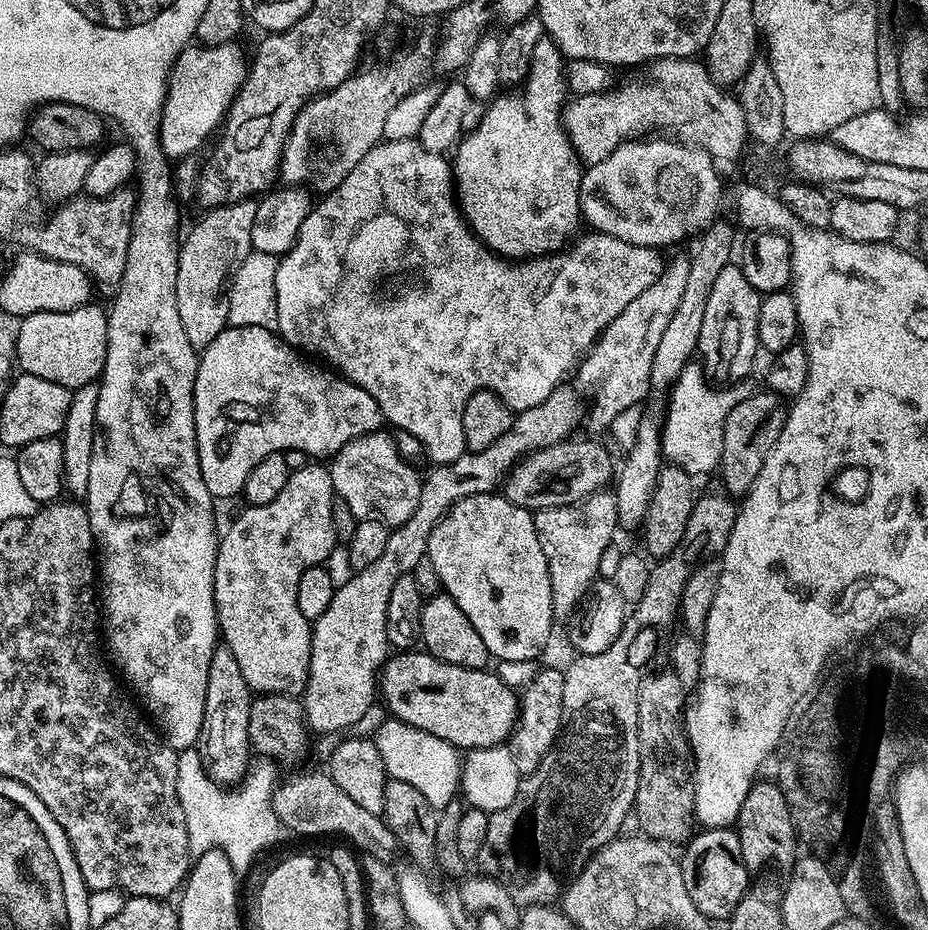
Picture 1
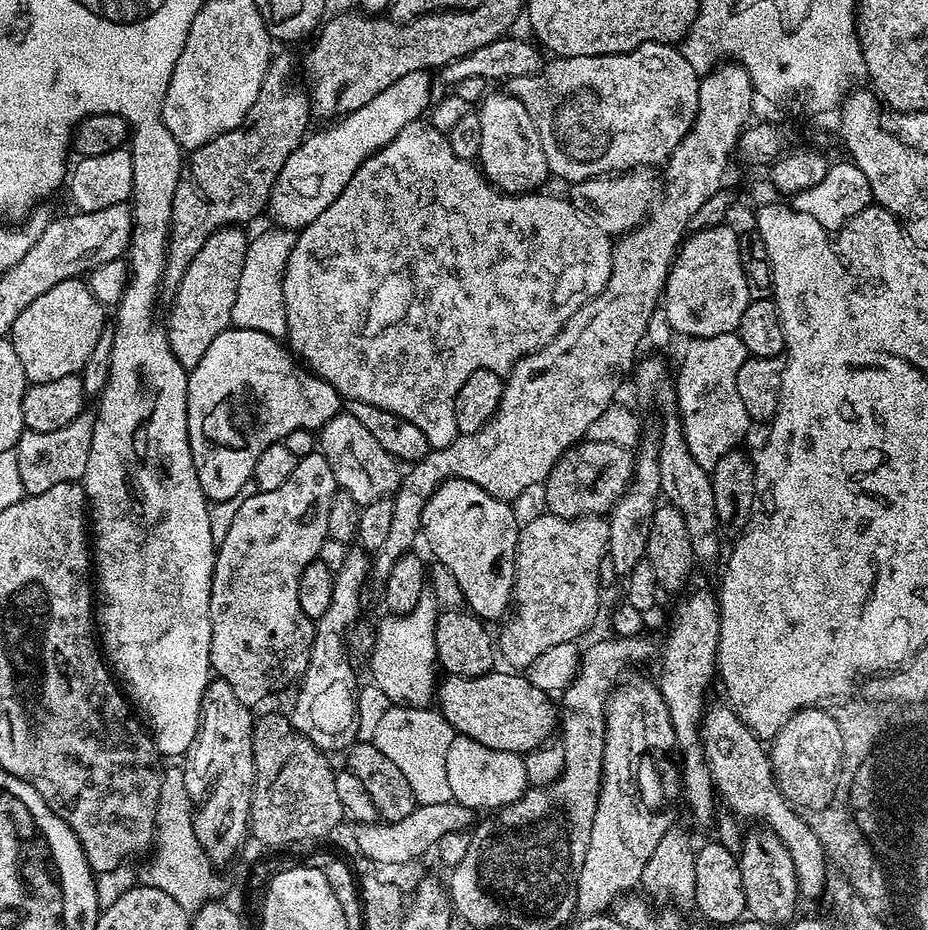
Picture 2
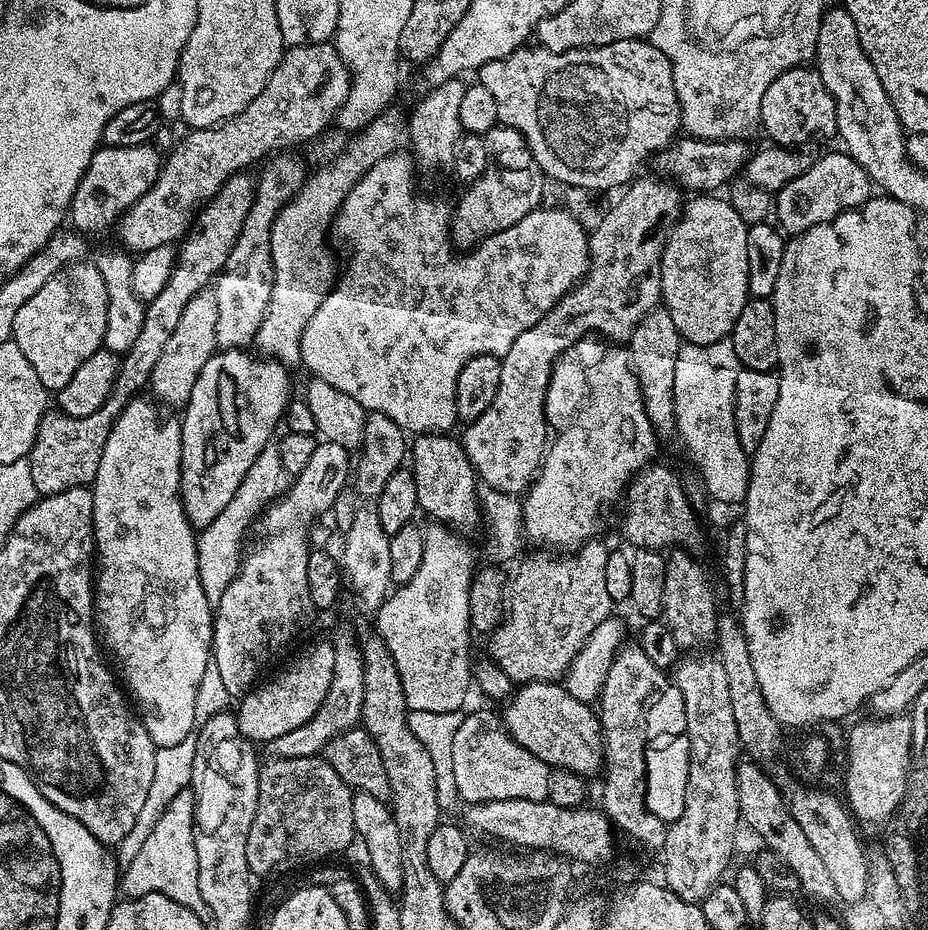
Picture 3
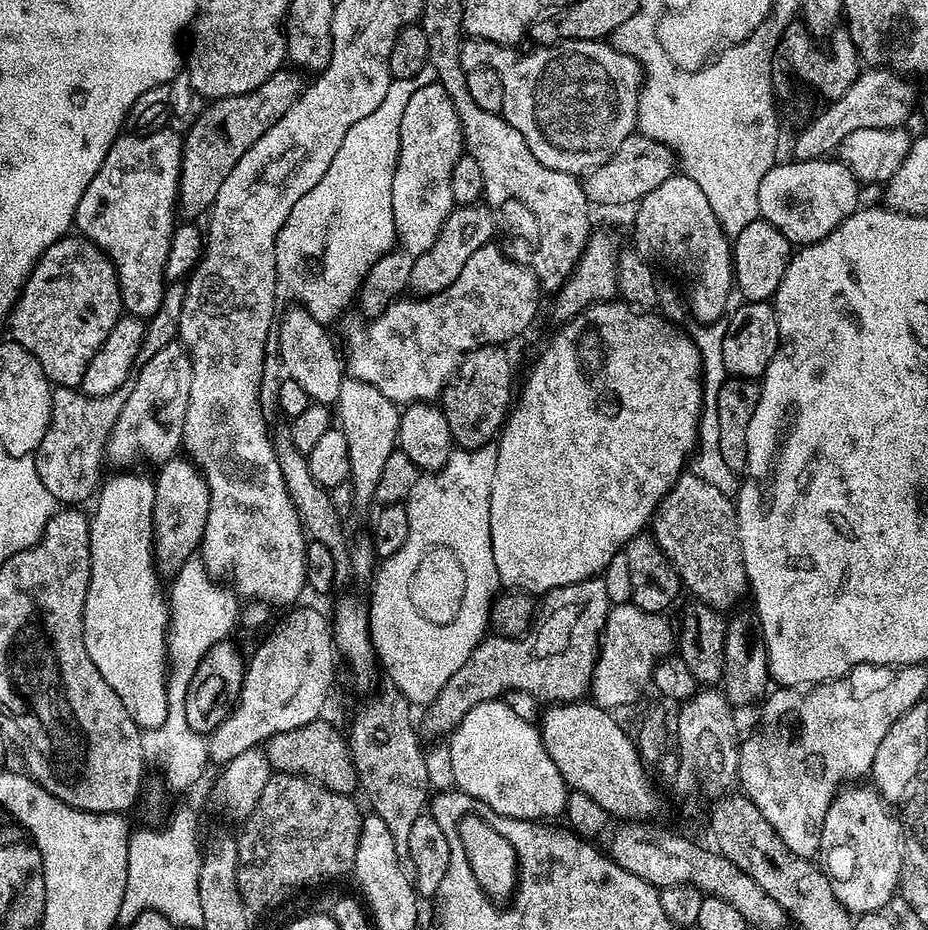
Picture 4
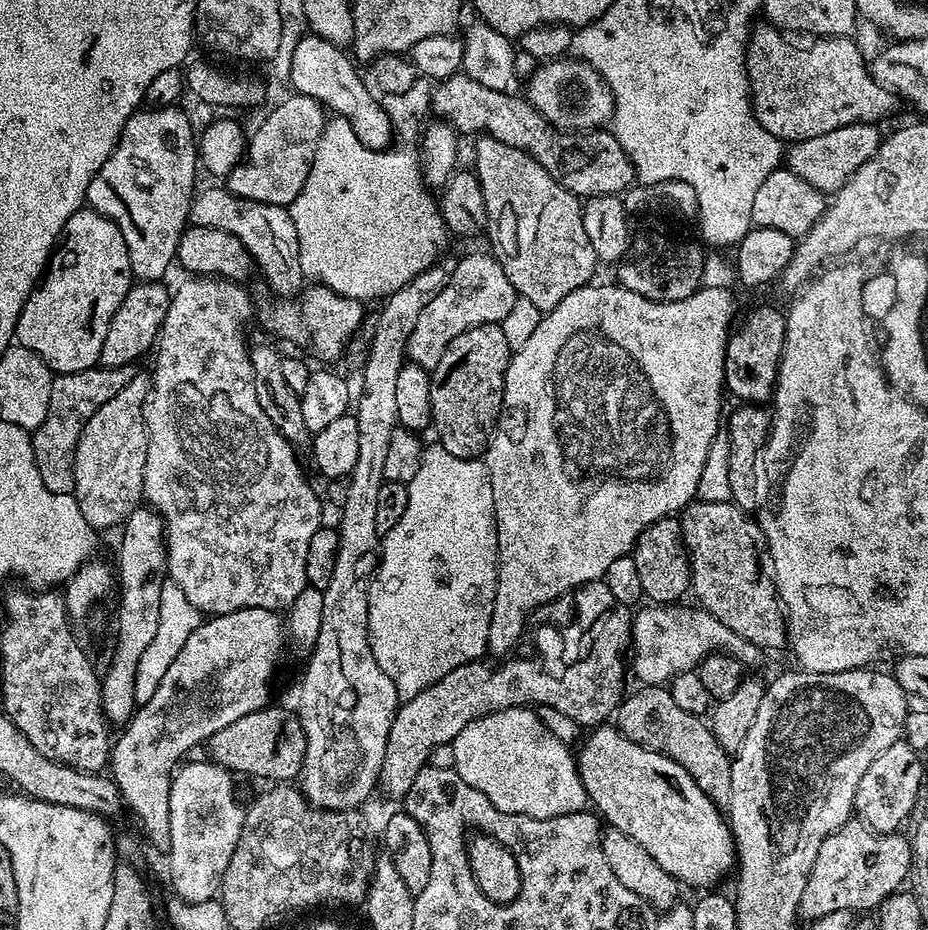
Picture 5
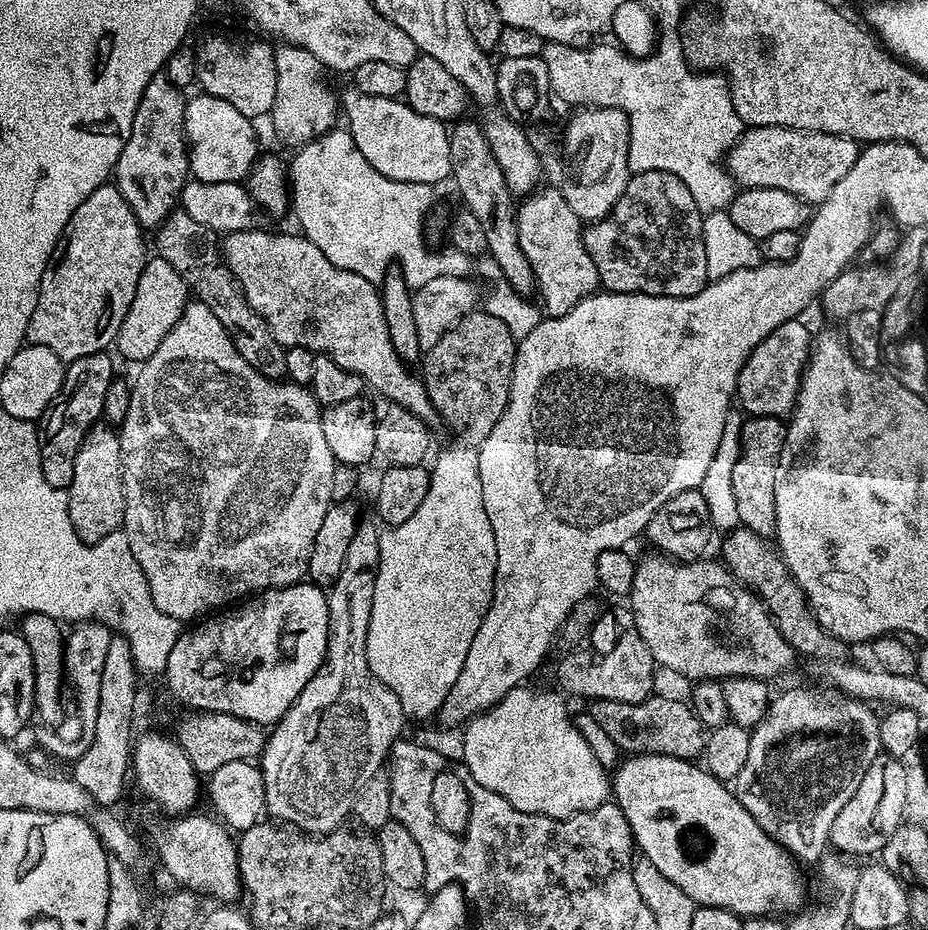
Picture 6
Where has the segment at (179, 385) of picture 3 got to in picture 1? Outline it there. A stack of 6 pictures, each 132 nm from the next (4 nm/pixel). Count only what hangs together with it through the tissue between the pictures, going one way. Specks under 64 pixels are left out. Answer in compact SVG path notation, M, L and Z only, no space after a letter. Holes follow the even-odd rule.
M249 198L233 204L224 204L221 208L209 208L203 213L204 217L193 226L183 237L178 258L178 318L182 318L182 330L186 330L186 338L190 338L190 346L203 350L229 327L228 323L228 286L232 276L246 262L252 250L250 229L254 227L254 214L257 201Z

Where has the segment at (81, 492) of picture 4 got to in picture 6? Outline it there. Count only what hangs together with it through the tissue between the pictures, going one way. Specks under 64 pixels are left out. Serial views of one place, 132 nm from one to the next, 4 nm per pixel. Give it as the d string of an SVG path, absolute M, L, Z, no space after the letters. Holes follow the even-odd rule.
M103 351L98 354L86 354L86 358L71 361L65 367L64 381L58 390L58 394L48 403L48 409L38 421L42 478L46 478L46 482L50 482L50 486L68 489L70 482L74 478L74 458L78 458L78 450L82 446L88 431L103 417L106 390L110 390L110 386L114 383L112 360L108 355L107 351Z

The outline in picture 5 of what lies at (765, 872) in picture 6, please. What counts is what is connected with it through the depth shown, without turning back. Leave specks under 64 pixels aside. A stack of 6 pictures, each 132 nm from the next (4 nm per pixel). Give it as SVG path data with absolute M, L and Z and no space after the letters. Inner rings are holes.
M597 726L587 733L580 752L575 753L576 769L582 778L582 786L586 790L591 807L611 827L622 830L622 834L630 834L638 846L643 846L650 853L650 858L666 870L681 885L708 890L716 884L728 871L733 871L737 863L736 842L732 838L732 830L725 813L716 807L714 801L706 798L698 788L698 782L686 774L678 762L666 758L649 748L638 746L638 742L630 742L615 726Z

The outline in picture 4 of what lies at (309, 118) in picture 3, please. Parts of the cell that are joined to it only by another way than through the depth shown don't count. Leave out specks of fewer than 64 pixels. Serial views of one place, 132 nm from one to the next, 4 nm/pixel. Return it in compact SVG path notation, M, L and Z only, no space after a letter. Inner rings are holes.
M281 70L276 72L258 90L250 90L246 94L238 94L230 98L211 101L208 109L193 122L188 128L188 133L183 133L184 149L182 150L182 166L180 167L180 195L178 197L178 208L185 217L203 217L209 211L218 198L218 189L222 182L234 170L234 165L290 106L300 97L306 87L301 73L296 70Z

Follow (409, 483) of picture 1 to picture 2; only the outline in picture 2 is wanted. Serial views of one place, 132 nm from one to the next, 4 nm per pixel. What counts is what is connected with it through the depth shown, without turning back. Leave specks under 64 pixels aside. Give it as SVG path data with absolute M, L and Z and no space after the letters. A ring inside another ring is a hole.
M341 412L318 432L318 448L334 472L337 487L348 492L361 506L395 495L402 479L399 463L376 441L364 424Z

